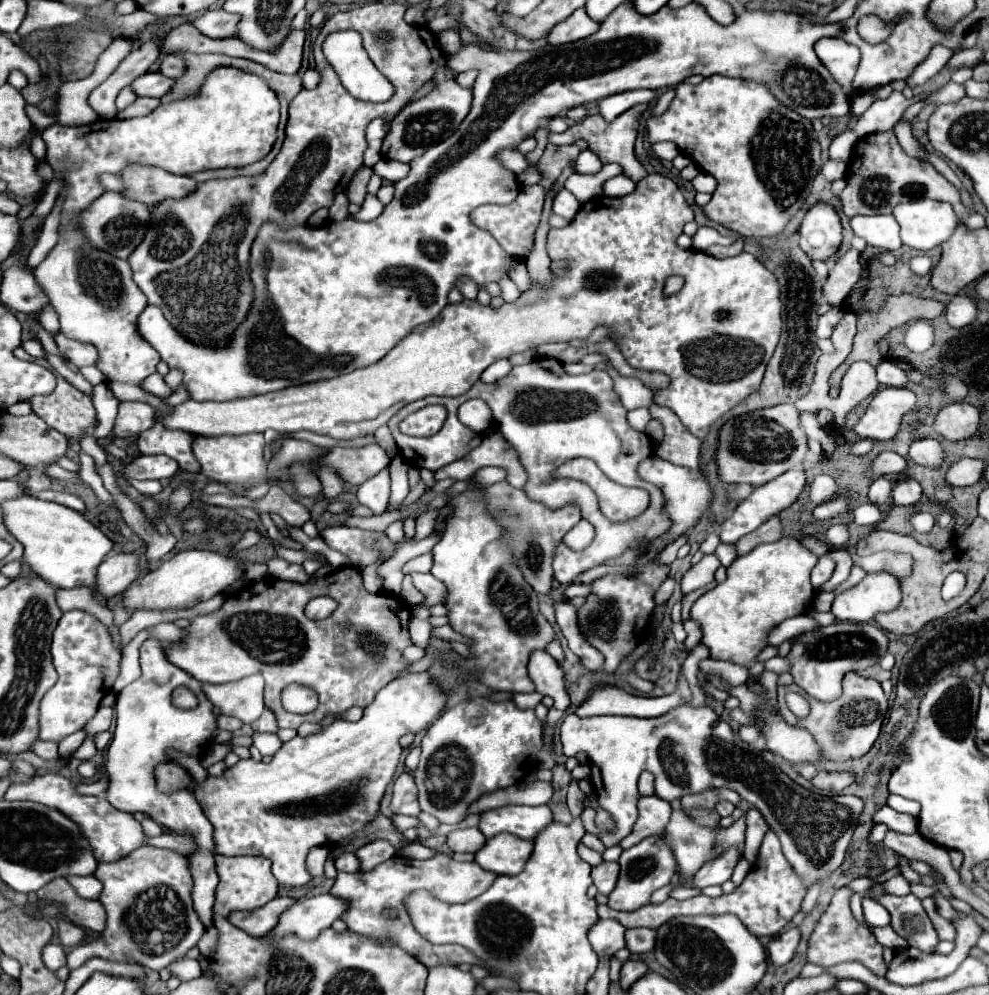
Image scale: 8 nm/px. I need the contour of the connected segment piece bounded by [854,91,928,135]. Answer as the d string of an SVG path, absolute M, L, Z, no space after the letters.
M892 91L892 95L888 99L872 103L872 107L856 121L854 131L858 135L868 135L868 133L874 133L874 131L888 131L904 115L904 111L911 104L917 103L927 96L928 94L923 94L906 99L902 95L902 91Z

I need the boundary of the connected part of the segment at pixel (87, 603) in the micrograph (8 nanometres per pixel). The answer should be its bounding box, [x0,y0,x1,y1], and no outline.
[56,587,122,645]

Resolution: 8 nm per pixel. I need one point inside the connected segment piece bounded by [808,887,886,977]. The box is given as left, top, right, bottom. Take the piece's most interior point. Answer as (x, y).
(838, 937)

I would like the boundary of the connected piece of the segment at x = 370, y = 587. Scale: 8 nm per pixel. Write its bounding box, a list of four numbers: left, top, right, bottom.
[362,565,382,593]

